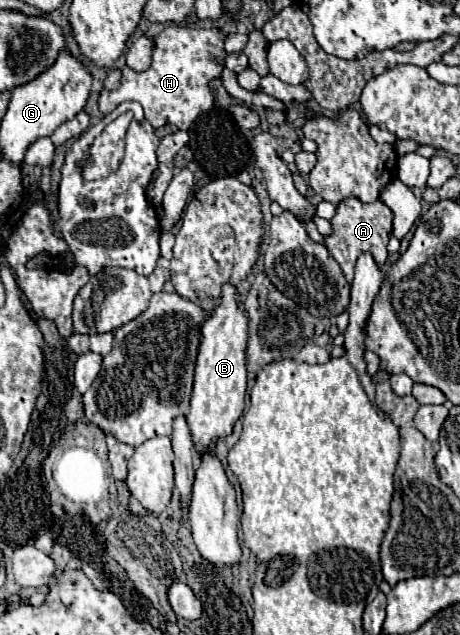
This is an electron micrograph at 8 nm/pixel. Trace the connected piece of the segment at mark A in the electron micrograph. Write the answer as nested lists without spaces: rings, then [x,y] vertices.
[[[349,197],[347,201],[341,201],[337,205],[337,215],[331,219],[331,225],[333,225],[333,235],[325,239],[327,249],[333,255],[333,259],[341,265],[341,271],[349,283],[353,283],[355,263],[363,253],[371,253],[379,267],[385,265],[389,257],[387,243],[391,239],[391,225],[393,225],[393,211],[385,203],[375,201],[367,205],[367,203],[361,203],[359,199]]]

